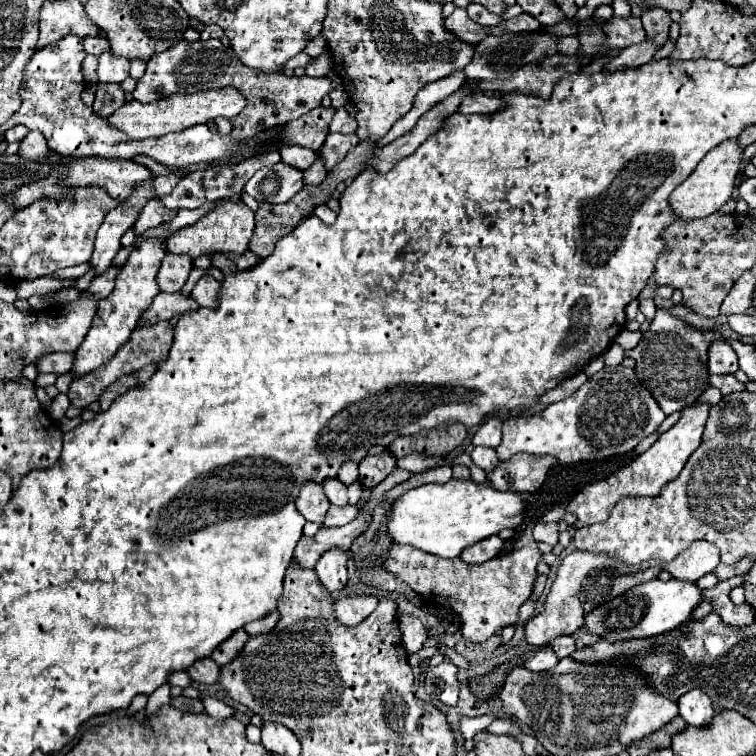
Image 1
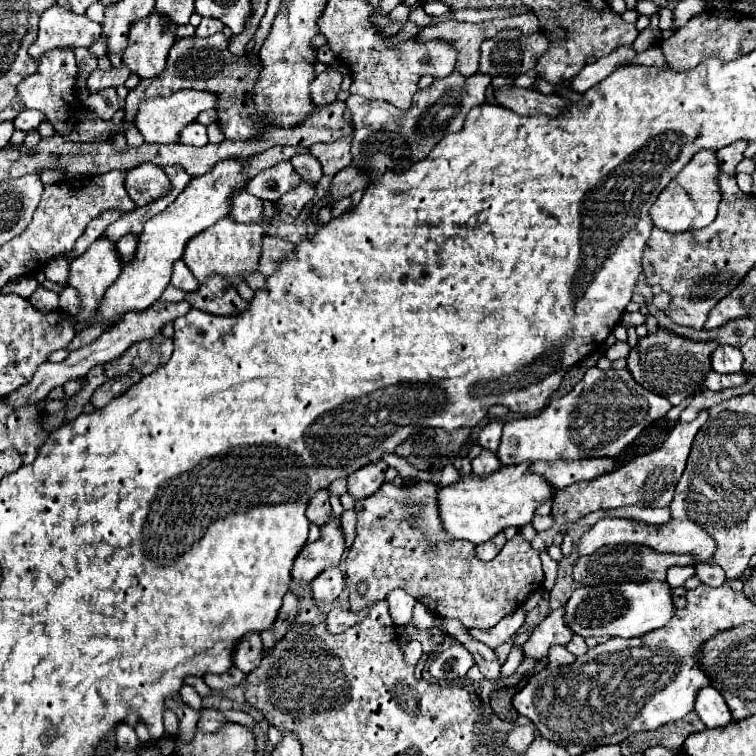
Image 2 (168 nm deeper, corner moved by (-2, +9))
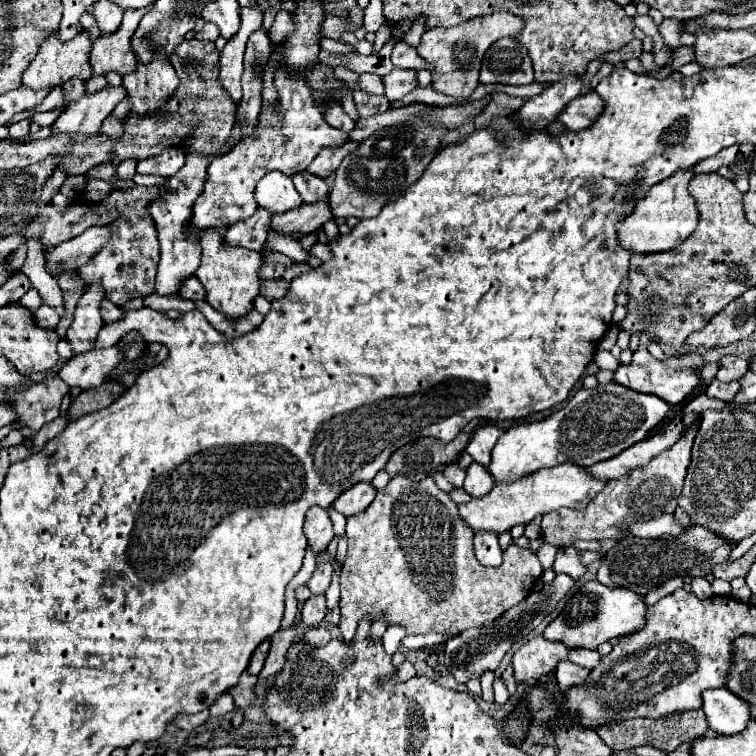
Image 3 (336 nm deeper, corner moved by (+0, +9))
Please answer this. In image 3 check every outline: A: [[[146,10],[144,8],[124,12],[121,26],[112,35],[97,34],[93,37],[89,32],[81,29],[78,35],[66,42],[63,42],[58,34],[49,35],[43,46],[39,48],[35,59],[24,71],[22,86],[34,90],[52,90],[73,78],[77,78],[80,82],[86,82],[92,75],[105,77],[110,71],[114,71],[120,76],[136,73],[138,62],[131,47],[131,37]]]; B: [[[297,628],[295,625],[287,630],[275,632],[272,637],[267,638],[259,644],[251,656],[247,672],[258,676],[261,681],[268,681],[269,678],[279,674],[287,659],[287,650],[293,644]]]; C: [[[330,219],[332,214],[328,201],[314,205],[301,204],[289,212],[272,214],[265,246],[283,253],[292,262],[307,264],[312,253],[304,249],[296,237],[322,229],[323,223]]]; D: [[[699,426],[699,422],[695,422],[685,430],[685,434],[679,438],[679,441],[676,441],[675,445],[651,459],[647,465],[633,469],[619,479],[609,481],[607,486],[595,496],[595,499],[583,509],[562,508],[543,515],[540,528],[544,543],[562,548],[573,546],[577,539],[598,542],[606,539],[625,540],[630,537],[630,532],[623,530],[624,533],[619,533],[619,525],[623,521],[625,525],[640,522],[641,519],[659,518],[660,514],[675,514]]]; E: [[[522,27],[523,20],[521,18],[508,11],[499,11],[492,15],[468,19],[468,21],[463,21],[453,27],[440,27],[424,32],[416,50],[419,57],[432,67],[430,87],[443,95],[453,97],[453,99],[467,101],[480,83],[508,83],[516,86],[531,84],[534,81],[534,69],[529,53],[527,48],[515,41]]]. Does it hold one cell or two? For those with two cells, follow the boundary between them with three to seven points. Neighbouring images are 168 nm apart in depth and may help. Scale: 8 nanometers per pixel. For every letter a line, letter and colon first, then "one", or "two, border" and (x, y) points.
A: two, border (93, 37), (88, 53), (88, 62), (92, 74)
B: two, border (270, 638), (268, 653), (258, 675)
C: two, border (268, 230), (275, 230), (295, 239)
D: one
E: two, border (514, 38), (510, 36), (499, 38), (484, 53), (479, 67), (478, 79), (480, 82)

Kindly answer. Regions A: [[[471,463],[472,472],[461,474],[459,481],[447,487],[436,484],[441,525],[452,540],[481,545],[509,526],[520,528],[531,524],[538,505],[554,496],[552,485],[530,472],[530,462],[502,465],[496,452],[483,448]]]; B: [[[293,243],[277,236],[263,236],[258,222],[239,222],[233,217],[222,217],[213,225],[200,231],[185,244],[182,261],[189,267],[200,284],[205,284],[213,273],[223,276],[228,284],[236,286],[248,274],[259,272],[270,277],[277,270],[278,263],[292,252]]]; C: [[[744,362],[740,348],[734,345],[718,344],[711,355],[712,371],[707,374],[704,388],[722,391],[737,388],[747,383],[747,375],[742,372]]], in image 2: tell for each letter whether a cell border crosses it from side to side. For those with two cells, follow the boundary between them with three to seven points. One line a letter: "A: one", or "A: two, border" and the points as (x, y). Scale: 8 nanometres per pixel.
A: two, border (502, 466), (486, 475), (477, 475), (471, 472)
B: two, border (262, 235), (260, 251), (256, 262), (257, 271)
C: two, border (712, 370), (722, 373), (741, 372)

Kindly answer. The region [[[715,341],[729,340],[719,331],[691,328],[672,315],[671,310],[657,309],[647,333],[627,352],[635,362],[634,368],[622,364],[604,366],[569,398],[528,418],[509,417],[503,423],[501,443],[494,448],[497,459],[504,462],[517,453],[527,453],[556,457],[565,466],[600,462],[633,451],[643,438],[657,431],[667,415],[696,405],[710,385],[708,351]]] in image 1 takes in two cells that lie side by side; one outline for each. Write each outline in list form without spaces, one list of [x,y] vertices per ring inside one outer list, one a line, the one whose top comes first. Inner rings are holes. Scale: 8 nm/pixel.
[[[666,308],[657,309],[655,317],[642,336],[641,341],[631,351],[628,358],[635,362],[635,374],[642,386],[655,398],[665,415],[696,405],[699,396],[710,385],[708,351],[715,341],[728,342],[727,336],[719,331],[701,331],[691,328]]]
[[[622,364],[604,366],[569,398],[550,404],[541,413],[528,418],[509,417],[503,423],[501,443],[494,450],[501,462],[517,453],[556,457],[563,466],[600,462],[633,451],[643,438],[657,431],[665,418],[667,415],[655,398],[636,378],[634,368]]]

